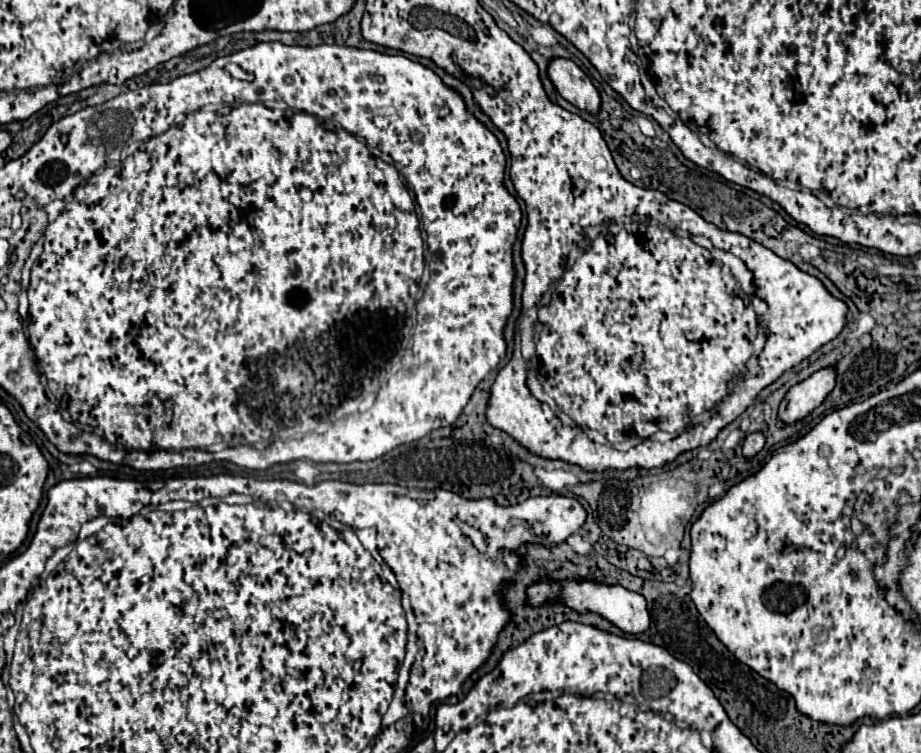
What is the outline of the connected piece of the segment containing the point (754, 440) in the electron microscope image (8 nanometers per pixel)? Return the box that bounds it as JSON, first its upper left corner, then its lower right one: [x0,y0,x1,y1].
[742,430,766,458]

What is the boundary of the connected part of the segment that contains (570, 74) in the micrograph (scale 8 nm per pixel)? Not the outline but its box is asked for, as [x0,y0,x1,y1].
[546,58,598,114]

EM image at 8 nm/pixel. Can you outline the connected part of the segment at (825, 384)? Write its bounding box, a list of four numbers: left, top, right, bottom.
[778,366,836,424]

